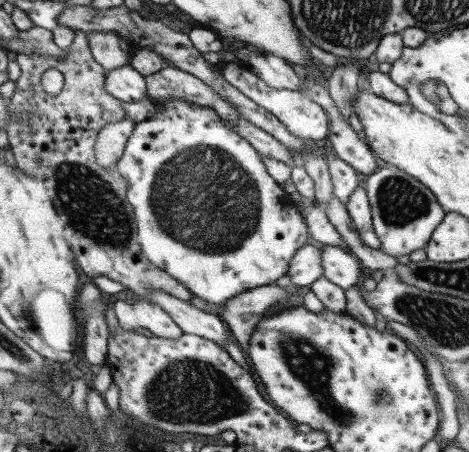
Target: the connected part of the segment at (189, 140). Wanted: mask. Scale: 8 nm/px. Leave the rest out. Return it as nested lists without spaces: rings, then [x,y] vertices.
[[[167,99],[161,103],[160,112],[155,109],[147,119],[136,124],[123,157],[118,162],[119,173],[128,182],[128,198],[135,209],[138,241],[143,247],[144,254],[159,268],[166,270],[167,273],[183,282],[195,296],[216,305],[223,306],[227,301],[234,300],[235,297],[241,296],[249,289],[275,286],[276,280],[287,276],[290,262],[297,256],[298,250],[312,243],[307,220],[301,215],[298,206],[292,203],[289,194],[275,182],[275,178],[271,178],[258,151],[243,138],[243,135],[231,122],[221,118],[214,108],[204,107],[183,99]]]

